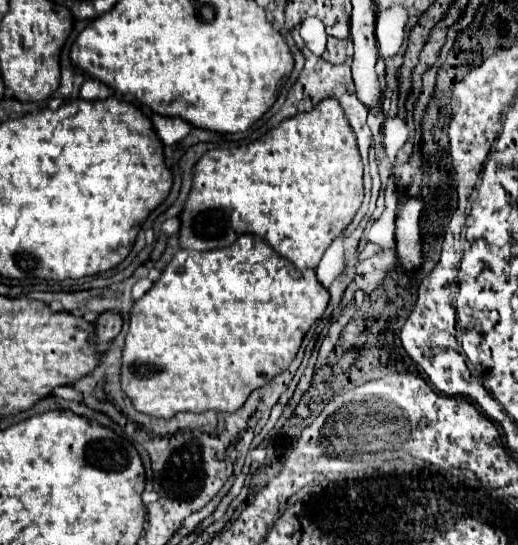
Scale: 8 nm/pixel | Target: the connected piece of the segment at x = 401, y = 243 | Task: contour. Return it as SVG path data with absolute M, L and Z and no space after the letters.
M406 198L396 218L396 252L402 268L416 270L422 262L420 252L420 226L418 218L422 212L422 200Z

